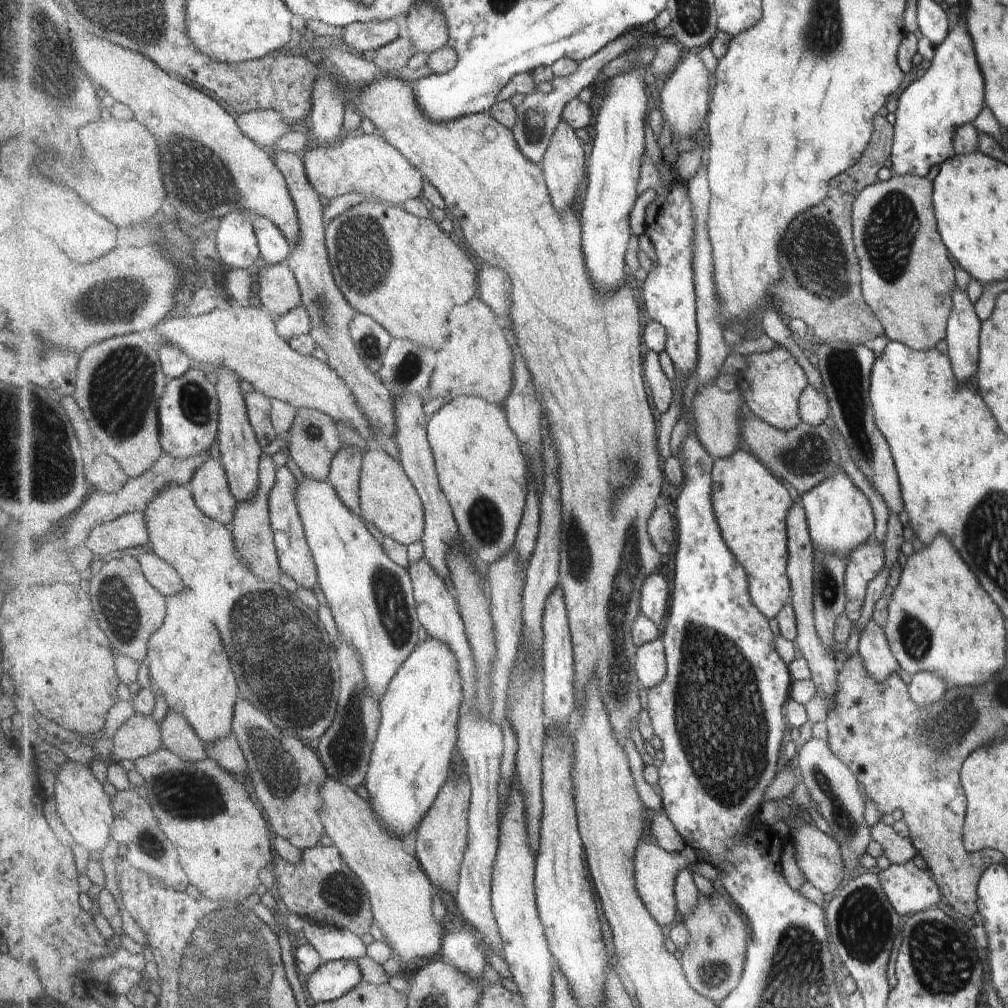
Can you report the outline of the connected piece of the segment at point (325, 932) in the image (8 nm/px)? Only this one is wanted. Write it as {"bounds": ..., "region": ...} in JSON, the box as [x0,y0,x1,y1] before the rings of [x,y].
{"bounds":[302,920,368,963],"region":[[[305,920],[302,930],[307,942],[320,952],[325,963],[343,959],[358,961],[368,956],[368,946],[350,930],[313,920]]]}

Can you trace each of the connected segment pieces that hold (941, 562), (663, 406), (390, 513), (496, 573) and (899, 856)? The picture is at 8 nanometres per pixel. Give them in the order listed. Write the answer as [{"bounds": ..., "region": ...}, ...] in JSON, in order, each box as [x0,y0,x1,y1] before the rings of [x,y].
[{"bounds":[882,535,1006,688],"region":[[[935,535],[932,541],[923,547],[919,552],[914,552],[906,558],[906,564],[901,569],[897,586],[894,588],[892,595],[888,602],[886,623],[882,627],[888,647],[897,661],[899,668],[905,670],[910,675],[925,671],[934,674],[937,678],[942,681],[945,680],[947,688],[951,686],[955,687],[967,687],[977,686],[985,684],[989,681],[996,673],[998,673],[1004,665],[1004,638],[1006,637],[1005,629],[1003,628],[1003,617],[999,614],[997,606],[991,602],[991,598],[983,592],[983,588],[979,586],[979,582],[975,580],[975,576],[969,572],[969,568],[963,564],[963,560],[957,556],[957,551],[949,544],[949,540],[943,535]]]},{"bounds":[644,350,673,414],"region":[[[649,350],[644,358],[648,385],[651,386],[652,396],[660,414],[665,414],[673,400],[673,384],[665,376],[663,366],[659,362],[659,353]]]},{"bounds":[360,447,426,546],"region":[[[372,447],[364,453],[360,474],[360,505],[362,518],[371,522],[384,536],[391,537],[405,546],[422,542],[426,529],[424,502],[406,473],[402,461],[377,447]]]},{"bounds":[486,548,526,722],"region":[[[515,548],[507,551],[503,556],[486,566],[487,580],[490,583],[491,612],[496,624],[496,637],[498,638],[498,662],[494,672],[491,673],[491,698],[492,711],[490,714],[493,722],[502,722],[506,719],[508,710],[508,690],[512,668],[521,646],[524,628],[524,602],[523,593],[526,590],[526,570],[520,563],[520,556]]]},{"bounds":[870,820,917,865],"region":[[[881,820],[871,826],[870,833],[873,835],[872,840],[881,846],[882,855],[890,864],[900,865],[917,856],[910,840],[899,837],[891,826],[885,825]]]}]

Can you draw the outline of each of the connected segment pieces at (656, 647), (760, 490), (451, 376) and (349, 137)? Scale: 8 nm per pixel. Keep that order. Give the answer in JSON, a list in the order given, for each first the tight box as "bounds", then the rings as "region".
[{"bounds":[635,638,668,692],"region":[[[662,638],[638,647],[635,670],[646,692],[662,684],[668,673],[666,650]]]},{"bounds":[712,449,794,619],"region":[[[739,449],[731,456],[717,459],[712,479],[713,506],[723,538],[749,575],[750,595],[754,603],[768,619],[776,618],[792,598],[786,522],[794,505],[793,498],[751,450]]]},{"bounds":[425,298,514,404],"region":[[[473,298],[467,306],[455,306],[455,310],[451,312],[451,328],[453,334],[448,338],[447,348],[449,356],[439,356],[437,364],[430,382],[430,388],[425,394],[425,400],[431,398],[457,398],[460,396],[479,397],[487,400],[487,402],[503,404],[511,392],[514,381],[514,350],[511,342],[509,342],[509,334],[502,324],[497,322],[497,315],[493,314],[493,310],[487,306],[487,303],[479,298]]]},{"bounds":[303,132,428,205],"region":[[[351,132],[331,145],[318,143],[318,147],[303,152],[303,162],[309,182],[320,195],[331,200],[355,192],[401,205],[409,198],[423,199],[423,183],[428,181],[422,170],[376,132],[371,135]]]}]

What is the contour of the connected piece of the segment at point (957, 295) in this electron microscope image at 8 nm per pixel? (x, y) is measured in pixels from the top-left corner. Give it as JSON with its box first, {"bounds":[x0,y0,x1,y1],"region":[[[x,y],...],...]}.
{"bounds":[944,289,980,385],"region":[[[955,289],[950,297],[952,305],[944,339],[954,379],[962,385],[976,373],[980,320],[965,293]]]}

